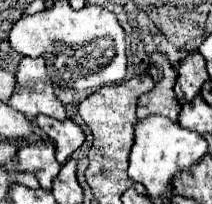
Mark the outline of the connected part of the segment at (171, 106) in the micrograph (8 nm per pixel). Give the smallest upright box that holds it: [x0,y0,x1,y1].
[138,54,180,120]

